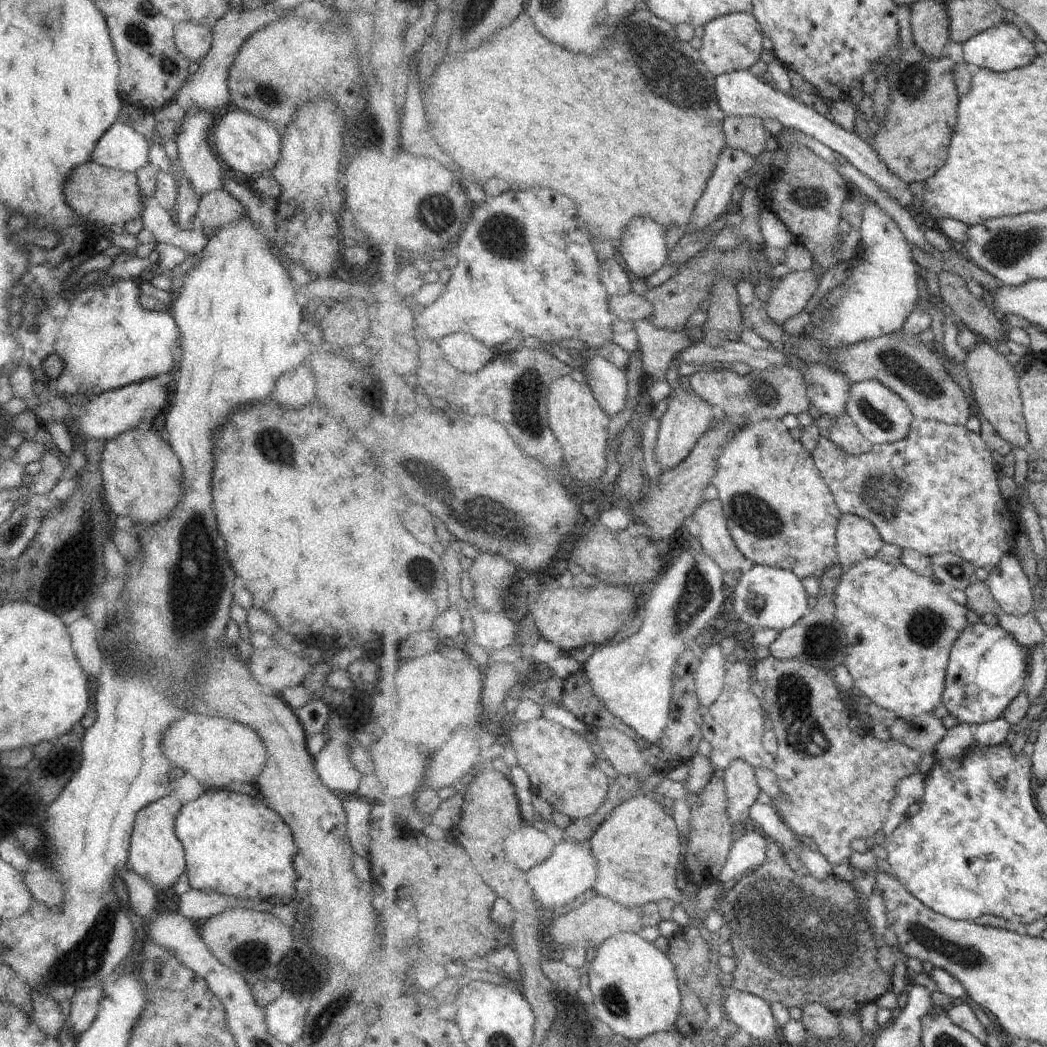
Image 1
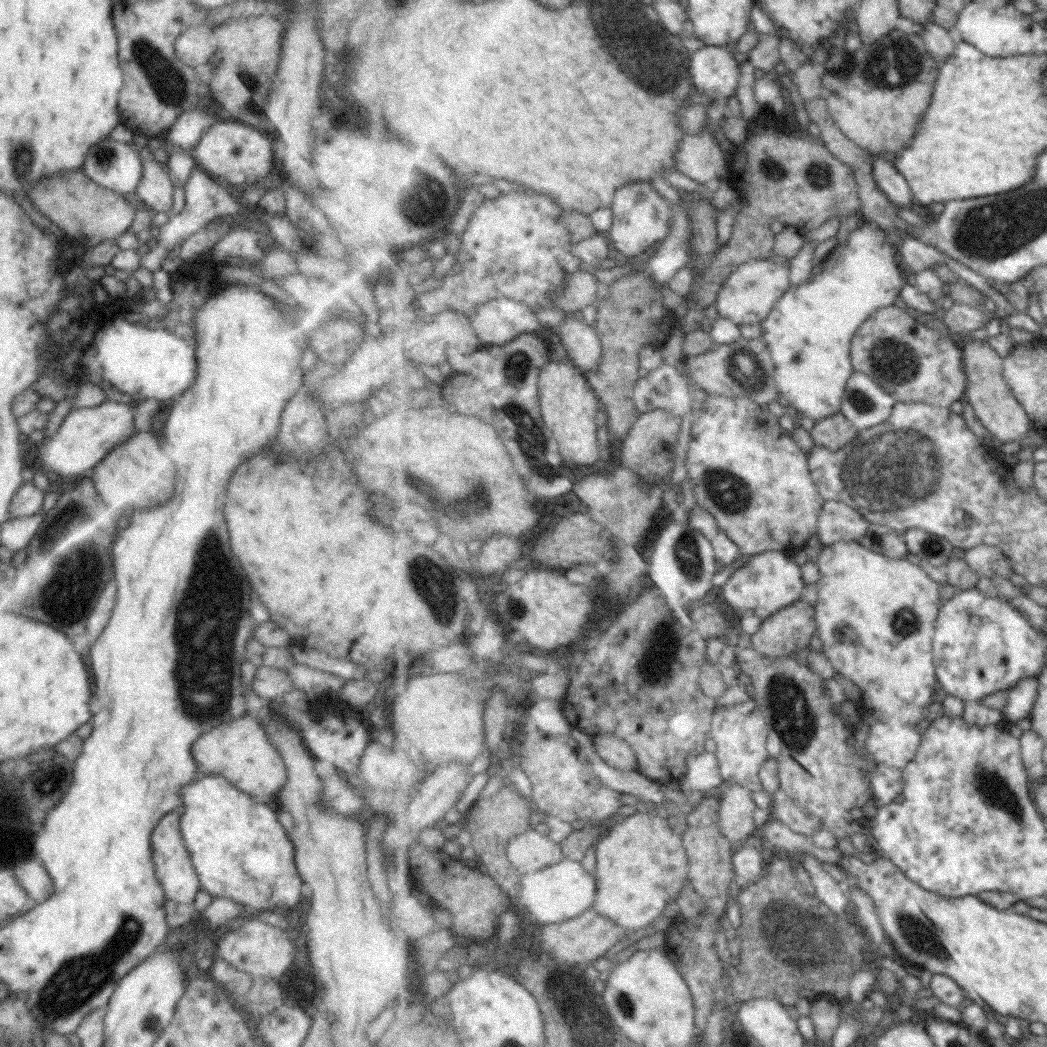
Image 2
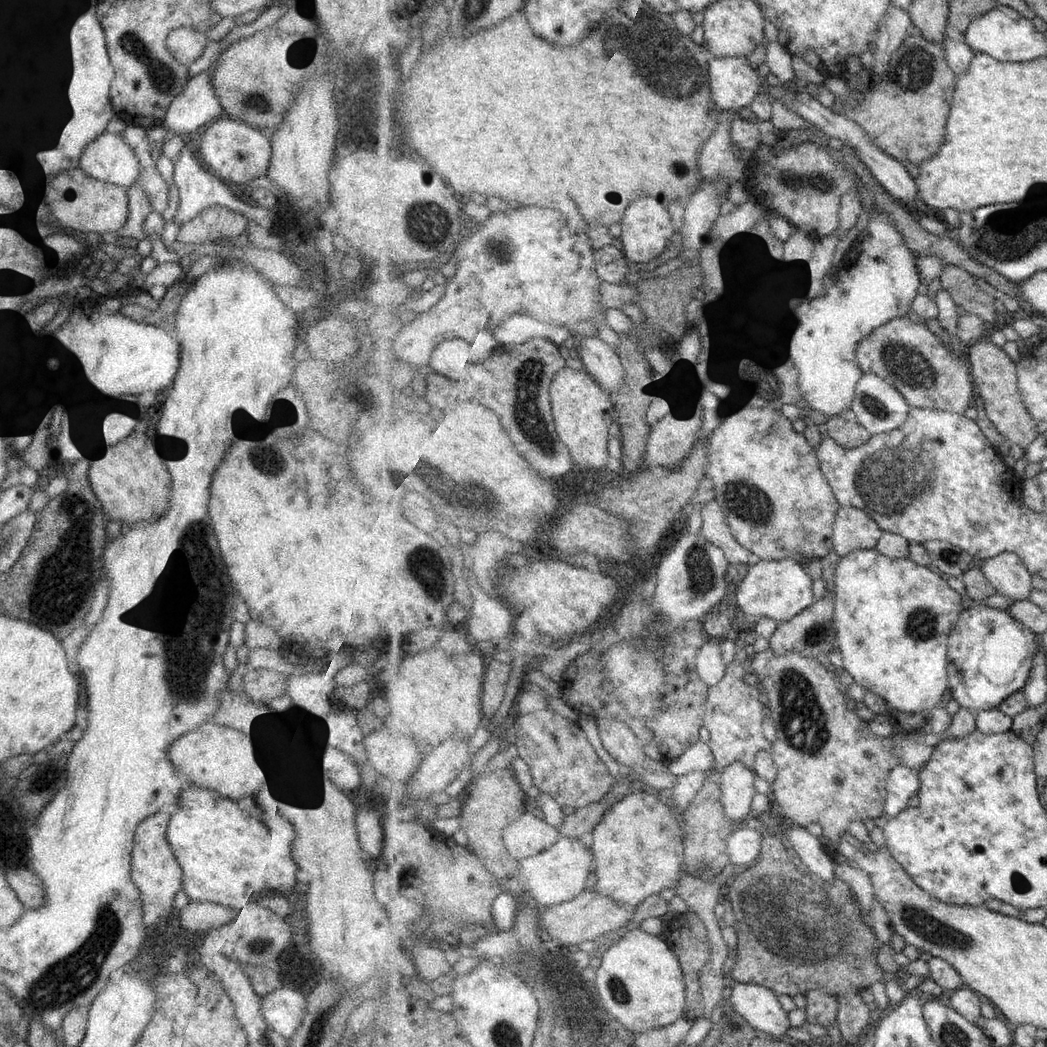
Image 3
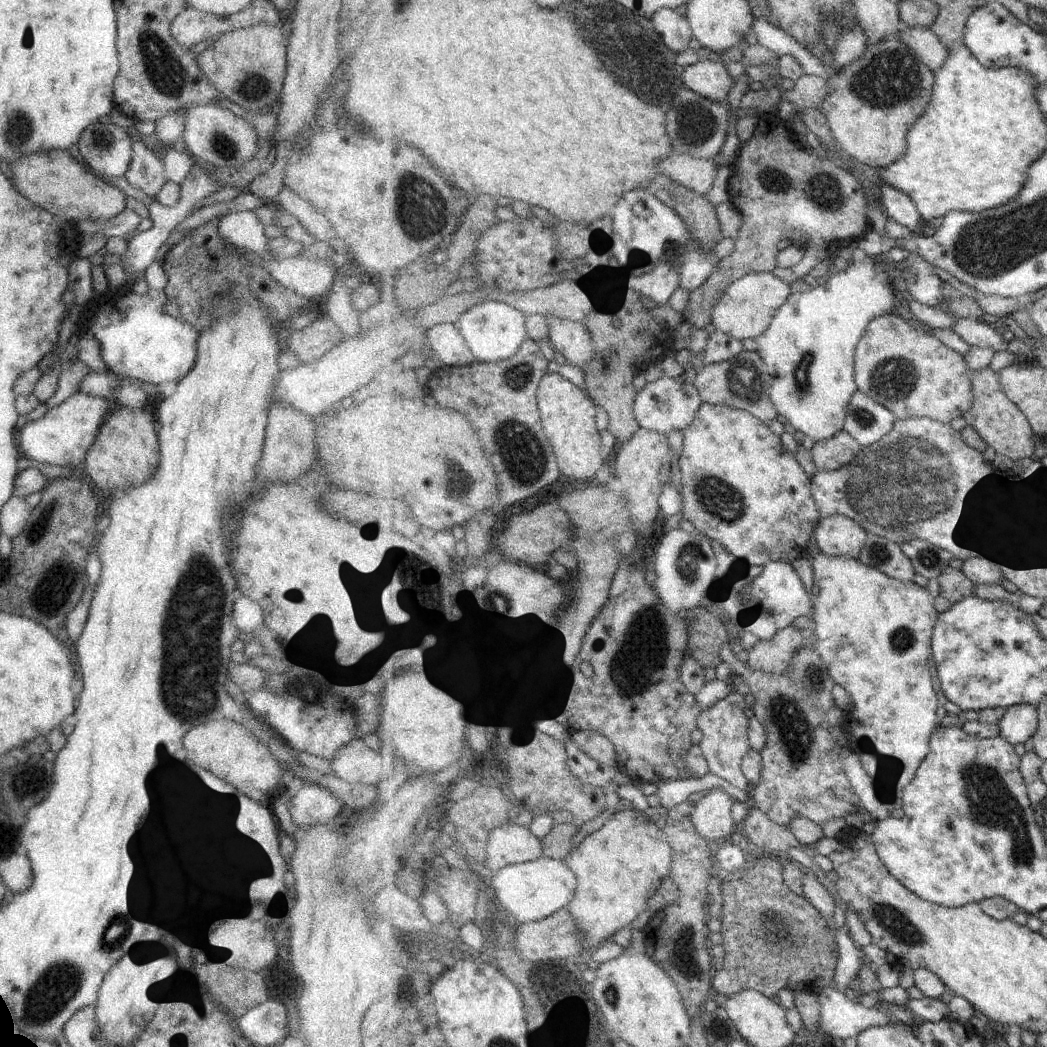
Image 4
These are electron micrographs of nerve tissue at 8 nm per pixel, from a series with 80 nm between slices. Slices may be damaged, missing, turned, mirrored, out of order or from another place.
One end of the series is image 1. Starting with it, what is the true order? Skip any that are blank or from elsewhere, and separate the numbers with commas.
1, 3, 2, 4

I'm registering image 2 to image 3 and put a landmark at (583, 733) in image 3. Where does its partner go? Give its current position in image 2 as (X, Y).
(591, 749)

